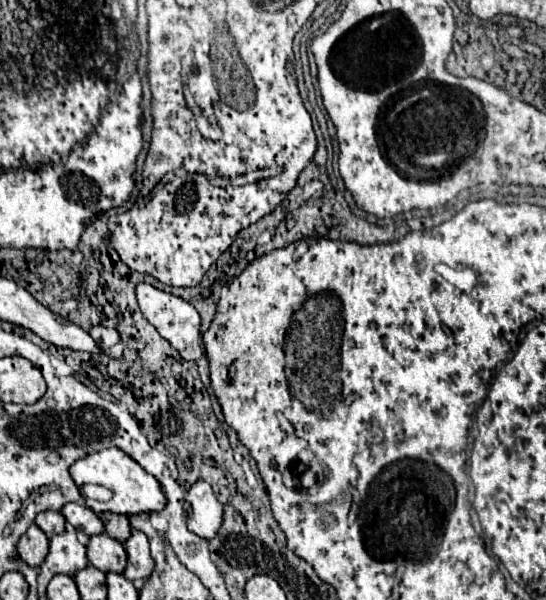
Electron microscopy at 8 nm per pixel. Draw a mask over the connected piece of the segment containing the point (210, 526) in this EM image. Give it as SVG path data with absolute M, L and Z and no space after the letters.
M198 480L192 484L184 510L188 516L188 528L194 534L210 540L218 532L222 524L222 504L216 500L214 490L208 482Z

